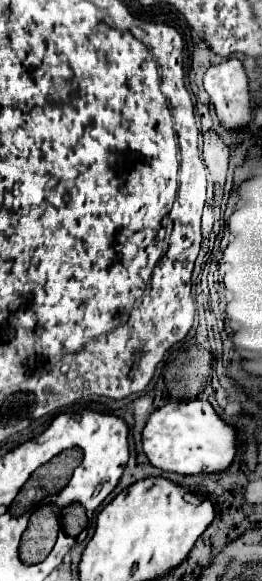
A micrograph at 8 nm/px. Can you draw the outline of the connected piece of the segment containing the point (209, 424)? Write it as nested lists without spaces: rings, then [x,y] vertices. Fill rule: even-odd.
[[[171,402],[155,410],[143,428],[143,450],[149,462],[167,472],[223,472],[237,454],[237,430],[219,418],[209,402]]]

